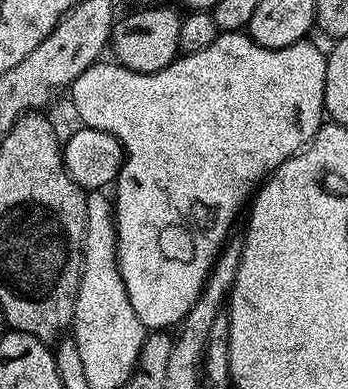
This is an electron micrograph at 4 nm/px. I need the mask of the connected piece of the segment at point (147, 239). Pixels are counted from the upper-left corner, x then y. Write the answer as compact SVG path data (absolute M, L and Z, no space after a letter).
M243 31L220 32L216 40L210 42L210 46L206 46L206 50L177 55L170 66L157 72L135 72L125 68L119 62L111 62L112 64L97 62L91 64L86 70L82 70L82 74L78 74L78 78L70 86L72 108L80 119L79 123L86 128L106 130L106 134L114 134L114 138L118 138L118 142L124 147L124 165L114 185L114 191L116 191L116 196L114 195L116 221L114 255L116 264L120 268L120 281L126 286L128 305L146 326L168 326L164 324L176 326L183 321L184 316L194 306L217 254L233 231L232 223L235 222L236 215L243 208L245 211L250 197L257 191L261 181L271 176L278 166L282 166L282 162L304 151L316 139L316 131L326 120L324 110L326 56L323 51L320 53L314 45L308 43L301 42L285 48L267 48L255 44L252 37Z

